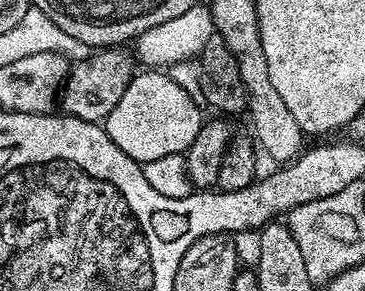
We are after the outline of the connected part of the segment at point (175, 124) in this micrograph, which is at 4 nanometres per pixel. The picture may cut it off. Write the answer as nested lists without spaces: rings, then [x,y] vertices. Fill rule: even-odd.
[[[161,70],[141,71],[134,75],[115,110],[103,121],[111,142],[140,165],[155,162],[155,158],[167,154],[184,154],[191,142],[195,142],[195,134],[199,134],[203,123],[203,109],[169,74]]]

